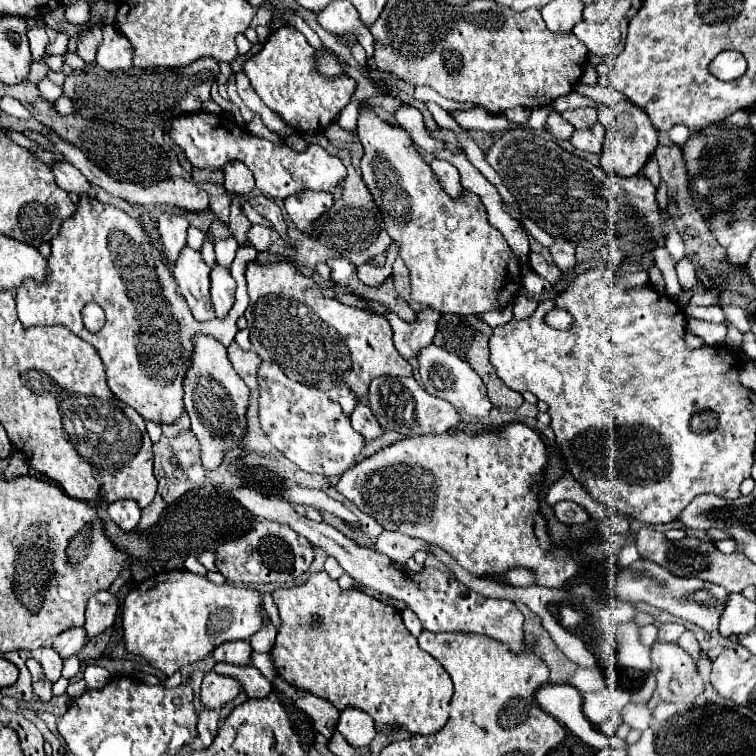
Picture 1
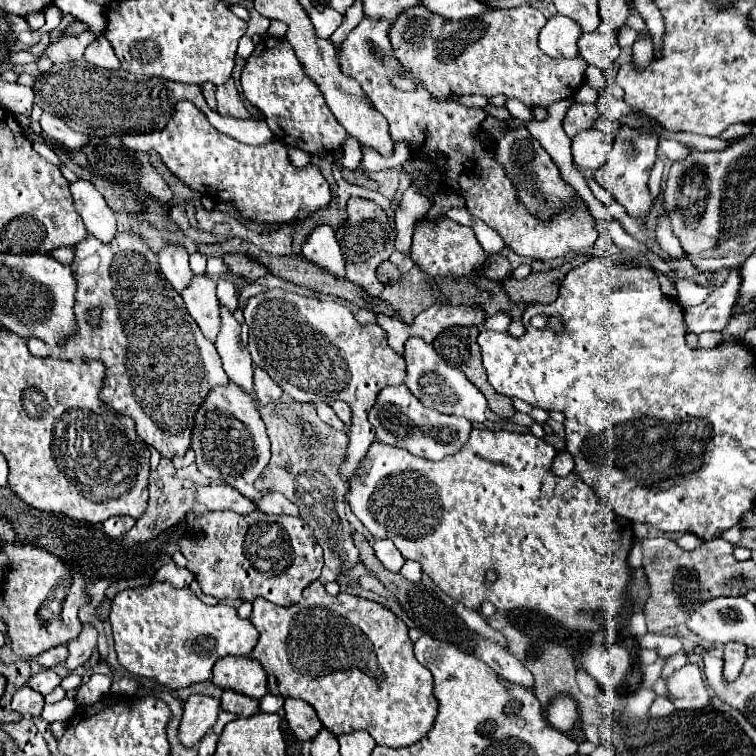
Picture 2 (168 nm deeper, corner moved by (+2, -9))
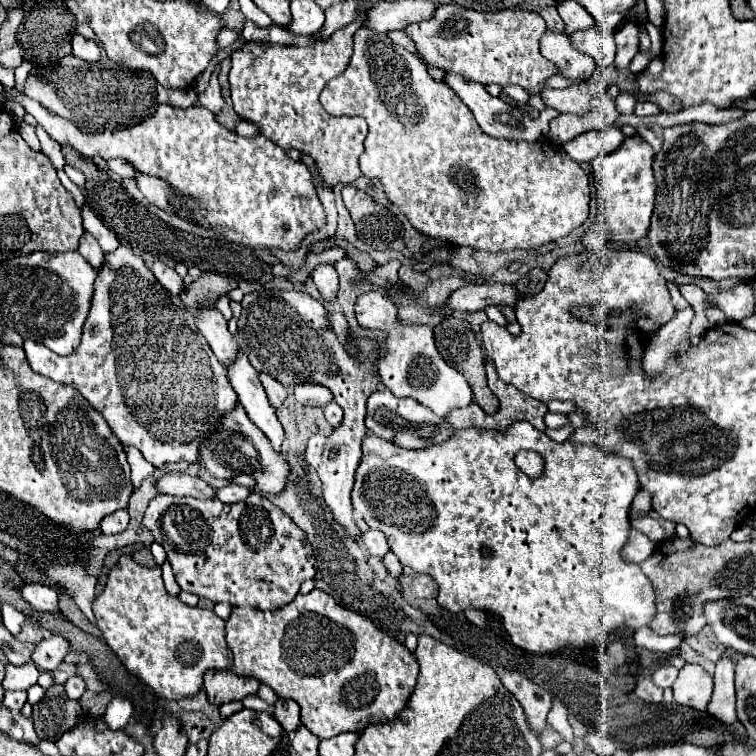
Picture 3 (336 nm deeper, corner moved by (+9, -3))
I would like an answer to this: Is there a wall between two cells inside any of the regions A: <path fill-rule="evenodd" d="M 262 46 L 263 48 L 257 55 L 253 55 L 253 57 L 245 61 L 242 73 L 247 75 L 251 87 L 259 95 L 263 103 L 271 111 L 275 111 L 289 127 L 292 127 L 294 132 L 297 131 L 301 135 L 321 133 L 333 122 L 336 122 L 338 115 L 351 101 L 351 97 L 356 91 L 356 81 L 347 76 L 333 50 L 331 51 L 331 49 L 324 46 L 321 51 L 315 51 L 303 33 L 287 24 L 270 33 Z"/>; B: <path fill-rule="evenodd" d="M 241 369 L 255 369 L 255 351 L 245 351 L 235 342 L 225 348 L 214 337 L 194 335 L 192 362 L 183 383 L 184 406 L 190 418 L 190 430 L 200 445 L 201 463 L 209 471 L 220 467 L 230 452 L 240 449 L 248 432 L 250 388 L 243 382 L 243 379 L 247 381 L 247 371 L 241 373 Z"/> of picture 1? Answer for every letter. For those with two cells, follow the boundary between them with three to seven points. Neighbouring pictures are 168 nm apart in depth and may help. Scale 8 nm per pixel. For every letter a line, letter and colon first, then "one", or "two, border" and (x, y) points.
A: two, border (316, 51), (313, 55), (314, 66), (323, 75), (329, 78), (346, 76)
B: two, border (226, 348), (232, 367), (242, 379)

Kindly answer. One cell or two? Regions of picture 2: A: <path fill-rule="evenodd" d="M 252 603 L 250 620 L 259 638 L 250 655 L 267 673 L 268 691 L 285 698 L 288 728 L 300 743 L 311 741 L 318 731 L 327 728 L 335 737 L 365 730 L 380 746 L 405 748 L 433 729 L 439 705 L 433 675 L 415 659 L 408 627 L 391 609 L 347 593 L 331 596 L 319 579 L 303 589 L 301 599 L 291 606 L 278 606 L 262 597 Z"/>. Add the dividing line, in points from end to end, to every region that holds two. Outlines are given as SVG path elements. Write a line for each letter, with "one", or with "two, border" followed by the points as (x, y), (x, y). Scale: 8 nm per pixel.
A: two, border (285, 698), (288, 696), (297, 697), (306, 701), (312, 707), (318, 720), (324, 727)

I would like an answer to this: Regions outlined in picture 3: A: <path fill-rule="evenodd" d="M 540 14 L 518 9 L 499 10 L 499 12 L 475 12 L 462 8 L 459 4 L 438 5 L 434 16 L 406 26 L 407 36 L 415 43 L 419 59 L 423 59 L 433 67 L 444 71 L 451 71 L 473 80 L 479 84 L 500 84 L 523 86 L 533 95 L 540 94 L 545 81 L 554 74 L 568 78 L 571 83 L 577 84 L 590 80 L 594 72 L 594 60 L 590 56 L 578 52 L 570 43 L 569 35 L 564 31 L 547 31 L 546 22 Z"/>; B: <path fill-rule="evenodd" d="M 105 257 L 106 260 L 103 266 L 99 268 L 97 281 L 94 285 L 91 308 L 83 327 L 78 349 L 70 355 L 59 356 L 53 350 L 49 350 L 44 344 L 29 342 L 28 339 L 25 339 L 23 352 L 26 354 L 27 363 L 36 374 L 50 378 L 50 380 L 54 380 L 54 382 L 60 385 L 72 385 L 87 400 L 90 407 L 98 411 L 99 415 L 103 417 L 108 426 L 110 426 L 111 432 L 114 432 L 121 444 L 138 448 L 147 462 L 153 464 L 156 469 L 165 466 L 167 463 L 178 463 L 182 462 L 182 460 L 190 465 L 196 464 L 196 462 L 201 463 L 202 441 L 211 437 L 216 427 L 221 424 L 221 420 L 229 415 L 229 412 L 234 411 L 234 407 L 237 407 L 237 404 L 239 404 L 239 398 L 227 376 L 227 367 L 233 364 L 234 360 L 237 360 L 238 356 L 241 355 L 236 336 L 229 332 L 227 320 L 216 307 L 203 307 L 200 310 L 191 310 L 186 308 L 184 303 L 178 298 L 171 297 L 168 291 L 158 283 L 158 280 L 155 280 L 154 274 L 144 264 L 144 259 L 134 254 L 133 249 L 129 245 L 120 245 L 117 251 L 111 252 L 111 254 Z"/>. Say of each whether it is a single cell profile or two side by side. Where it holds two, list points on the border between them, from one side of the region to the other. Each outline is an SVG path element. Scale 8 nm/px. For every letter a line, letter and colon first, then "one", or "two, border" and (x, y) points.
A: two, border (547, 31), (541, 37), (538, 48), (554, 66), (557, 73)
B: two, border (193, 310), (197, 328), (206, 340), (210, 350), (220, 363), (227, 366)

